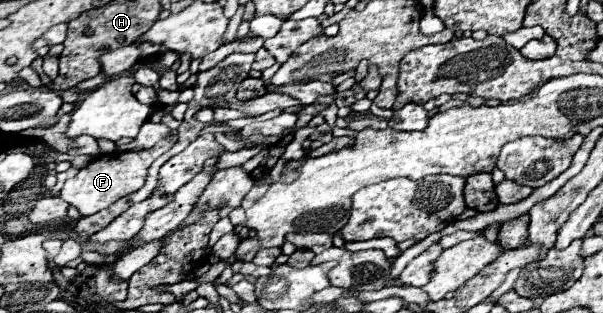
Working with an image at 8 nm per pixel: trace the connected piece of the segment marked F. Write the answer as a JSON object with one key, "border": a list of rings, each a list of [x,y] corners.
{"border":[[[167,139],[167,141],[159,141],[157,145],[153,145],[151,149],[143,149],[143,151],[125,151],[125,153],[109,153],[109,155],[101,155],[97,159],[93,159],[87,167],[83,167],[75,177],[67,179],[59,197],[71,205],[77,207],[77,211],[87,217],[93,215],[101,209],[107,209],[109,205],[113,205],[117,199],[139,191],[145,185],[147,179],[147,169],[149,165],[161,157],[165,151],[169,151],[173,147],[175,139]]]}

